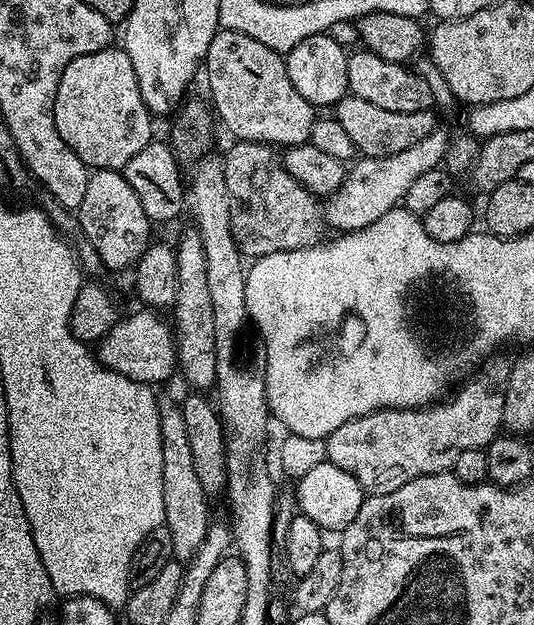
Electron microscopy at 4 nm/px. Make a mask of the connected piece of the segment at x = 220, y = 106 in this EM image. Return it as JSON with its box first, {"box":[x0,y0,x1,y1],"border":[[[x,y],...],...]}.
{"box":[205,28,317,147],"border":[[[220,28],[216,33],[213,43],[209,43],[209,51],[205,58],[205,73],[207,69],[207,85],[211,88],[210,104],[213,106],[214,112],[217,114],[218,120],[232,133],[232,138],[241,141],[261,141],[272,147],[294,147],[296,145],[305,145],[310,142],[311,132],[313,131],[313,123],[317,119],[316,106],[310,105],[305,99],[305,95],[301,95],[301,91],[297,91],[297,87],[293,87],[293,79],[289,79],[289,71],[287,70],[286,60],[280,54],[275,53],[267,47],[265,43],[259,43],[257,39],[253,39],[249,35],[245,35],[241,31],[233,31],[232,29]]]}

